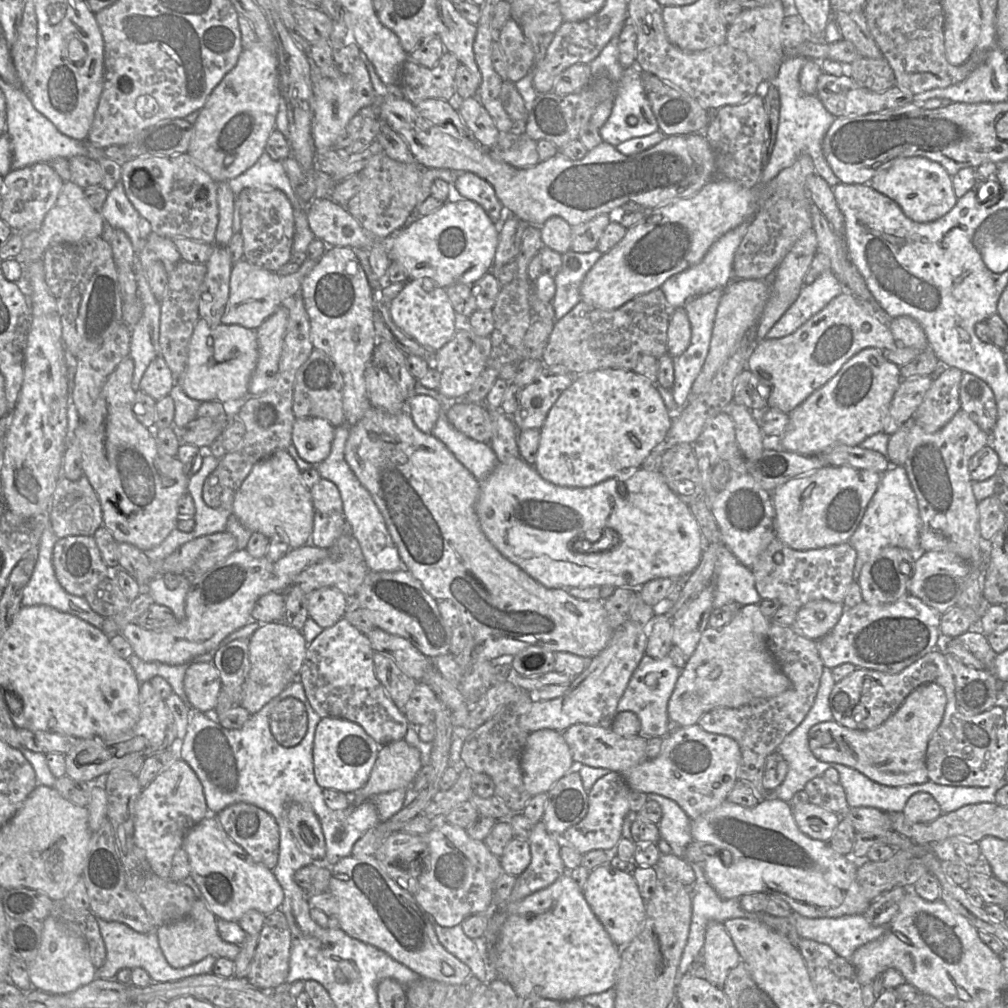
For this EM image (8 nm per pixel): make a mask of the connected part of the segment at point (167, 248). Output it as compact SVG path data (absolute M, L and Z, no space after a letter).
M151 234L147 239L145 239L145 244L137 256L141 267L145 271L153 262L161 261L169 274L177 263L182 260L181 254L174 242L169 237Z

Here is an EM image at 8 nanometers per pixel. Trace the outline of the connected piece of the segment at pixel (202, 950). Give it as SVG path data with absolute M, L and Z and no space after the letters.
M203 898L196 899L189 914L183 919L158 927L157 934L160 948L168 963L174 968L185 968L210 955L234 961L241 949L241 945L225 942L220 937L217 917Z

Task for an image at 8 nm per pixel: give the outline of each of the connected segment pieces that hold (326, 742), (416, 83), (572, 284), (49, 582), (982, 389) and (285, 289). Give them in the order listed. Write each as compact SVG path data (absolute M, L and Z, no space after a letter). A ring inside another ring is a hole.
M337 717L319 721L313 742L313 765L317 784L344 793L362 788L368 781L380 745L357 723Z
M449 51L433 67L424 67L408 58L402 66L399 87L404 98L416 105L436 98L450 100L455 91L455 75L460 62Z
M597 249L588 253L569 250L561 255L562 267L554 277L556 291L552 300L556 321L565 316L581 301L580 288L585 276L602 255ZM569 258L576 258L579 261L580 265L576 270L569 268Z
M48 523L45 527L40 543L39 543L39 554L34 566L33 573L29 582L25 586L23 590L23 597L22 597L22 606L33 606L33 605L47 605L51 606L61 612L69 613L86 622L92 624L98 629L102 628L104 617L100 614L96 613L84 596L75 596L68 593L58 582L55 570L53 567L52 557L53 557L53 548L58 540L58 537L55 535L52 525Z
M963 372L959 387L960 409L965 411L981 430L991 434L997 420L997 405L989 385L974 374Z
M307 257L296 272L284 276L253 265L245 258L234 263L230 276L229 298L221 323L256 330L279 306L299 294L303 279L318 261Z

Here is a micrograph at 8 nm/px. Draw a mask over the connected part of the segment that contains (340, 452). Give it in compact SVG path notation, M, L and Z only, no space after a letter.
M347 424L335 427L329 456L313 466L316 466L321 478L331 481L338 488L346 522L352 528L351 534L360 544L368 569L374 572L396 572L407 569L371 494L360 483L345 460L345 444L349 437L349 428Z

